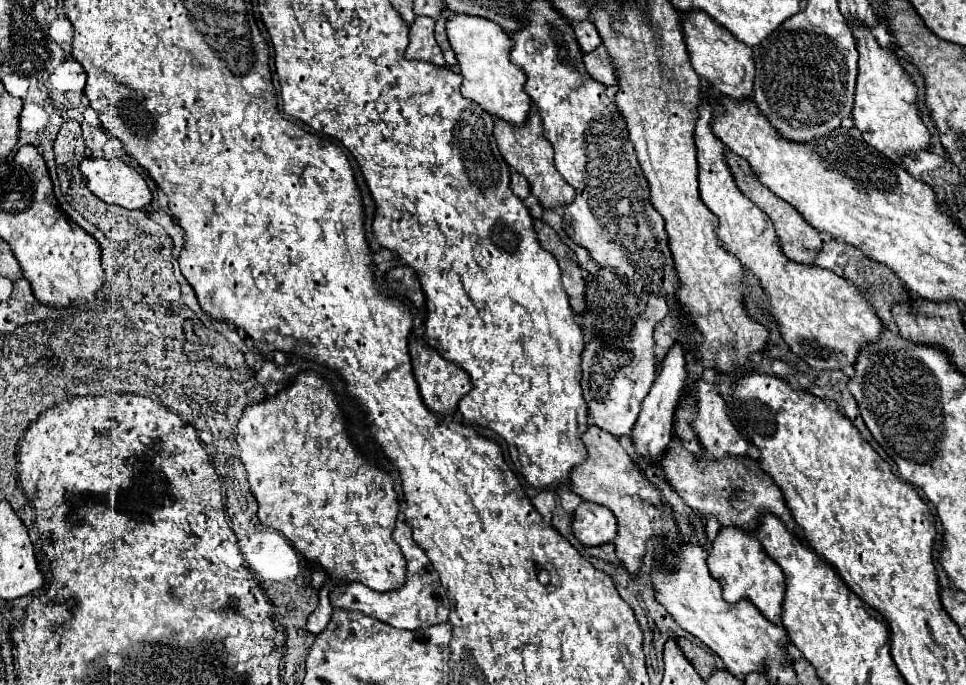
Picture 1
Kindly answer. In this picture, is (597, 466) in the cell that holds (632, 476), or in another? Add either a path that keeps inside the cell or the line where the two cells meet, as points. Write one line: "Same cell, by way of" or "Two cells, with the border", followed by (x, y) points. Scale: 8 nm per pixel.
Same cell, by way of (598, 469)

